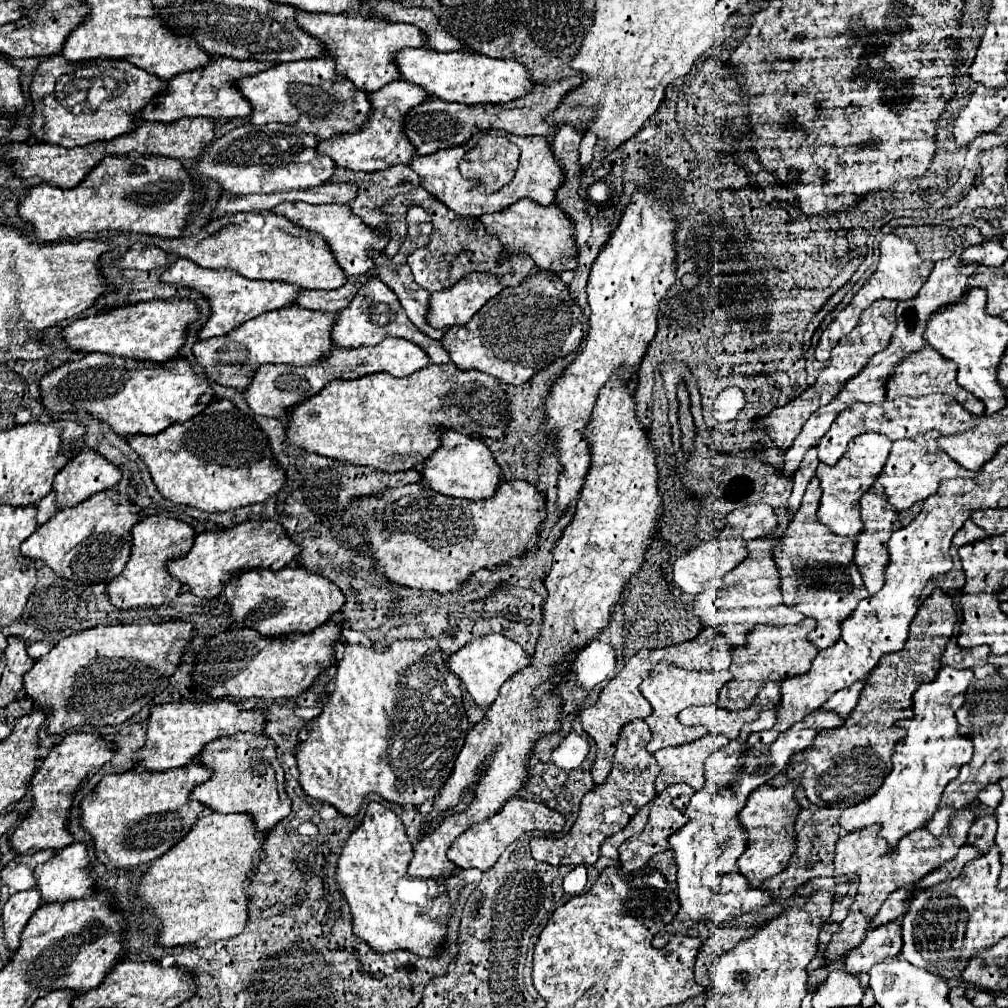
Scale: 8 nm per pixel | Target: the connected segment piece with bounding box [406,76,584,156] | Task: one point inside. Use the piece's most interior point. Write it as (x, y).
(435, 124)

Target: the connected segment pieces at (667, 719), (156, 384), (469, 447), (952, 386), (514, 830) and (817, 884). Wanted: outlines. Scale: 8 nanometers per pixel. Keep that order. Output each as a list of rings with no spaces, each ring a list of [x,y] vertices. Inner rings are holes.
[[[656,664],[652,676],[640,684],[640,690],[642,690],[644,698],[654,708],[652,716],[646,718],[646,724],[654,732],[652,740],[648,742],[648,752],[654,754],[660,748],[680,746],[680,744],[688,744],[692,740],[702,738],[708,730],[704,726],[684,726],[684,724],[680,724],[678,722],[678,712],[688,708],[688,706],[716,704],[718,696],[720,696],[720,690],[722,690],[722,686],[726,684],[728,678],[732,678],[730,670],[722,670],[722,672],[690,672],[690,670],[680,670],[680,668],[674,668],[674,666],[668,666],[668,664]]]
[[[86,354],[82,360],[62,364],[60,368],[48,372],[40,380],[40,392],[42,402],[52,412],[78,412],[84,410],[92,416],[96,416],[102,422],[108,422],[112,430],[124,438],[136,436],[136,434],[158,434],[172,426],[174,422],[186,422],[192,416],[200,414],[210,400],[214,398],[214,390],[210,388],[208,380],[196,376],[190,362],[184,358],[172,358],[168,362],[148,362],[148,360],[134,360],[134,358],[122,358],[112,354]]]
[[[446,430],[442,434],[442,446],[428,458],[428,462],[424,462],[422,478],[424,484],[438,494],[468,498],[468,500],[492,498],[500,482],[504,482],[502,468],[496,464],[492,452],[484,442],[452,430]]]
[[[924,346],[918,354],[908,356],[896,368],[896,376],[890,378],[886,384],[886,398],[888,400],[896,400],[900,396],[920,398],[920,396],[928,396],[928,394],[948,394],[948,396],[956,398],[970,414],[974,414],[974,416],[984,414],[984,402],[978,400],[976,396],[972,396],[968,390],[964,390],[956,382],[956,364],[952,364],[952,360],[944,360],[944,356],[940,356],[940,352],[936,352],[932,346]]]
[[[512,798],[512,800],[508,800],[506,804],[504,804],[504,808],[496,814],[496,816],[492,816],[492,818],[488,818],[488,820],[484,820],[484,822],[480,822],[480,824],[476,824],[476,826],[472,826],[470,830],[466,830],[458,840],[454,840],[454,844],[452,844],[452,848],[448,850],[448,858],[458,866],[458,868],[476,868],[476,870],[482,870],[482,872],[486,872],[488,868],[492,868],[494,864],[496,864],[496,860],[500,858],[500,854],[514,842],[514,840],[518,840],[522,834],[526,834],[526,832],[532,832],[532,830],[540,830],[540,832],[552,832],[552,834],[556,834],[556,832],[562,832],[564,830],[564,816],[560,814],[560,812],[556,812],[556,810],[552,810],[552,808],[548,808],[546,804],[538,804],[538,802],[532,802],[532,800],[522,800],[522,798]]]
[[[812,878],[808,882],[804,882],[802,886],[798,886],[796,894],[798,896],[810,896],[818,890],[828,890],[828,888],[834,888],[836,886],[836,878]]]

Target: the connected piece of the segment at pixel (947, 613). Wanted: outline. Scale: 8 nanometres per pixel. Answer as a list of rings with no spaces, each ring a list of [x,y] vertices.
[[[937,588],[920,604],[912,624],[910,638],[904,650],[886,654],[880,664],[868,674],[860,700],[848,720],[834,730],[816,736],[810,750],[792,756],[786,776],[798,780],[812,804],[820,808],[846,808],[872,796],[890,772],[890,756],[894,744],[906,734],[896,722],[912,718],[912,694],[918,684],[932,682],[940,670],[940,656],[952,637],[956,610],[949,594]]]

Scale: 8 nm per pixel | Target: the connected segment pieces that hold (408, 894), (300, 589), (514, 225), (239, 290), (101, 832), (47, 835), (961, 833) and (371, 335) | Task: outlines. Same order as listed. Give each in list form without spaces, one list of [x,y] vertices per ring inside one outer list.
[[[370,802],[362,824],[352,832],[342,848],[342,856],[338,860],[338,886],[344,892],[350,910],[352,910],[352,924],[354,934],[364,940],[376,952],[394,952],[394,950],[408,950],[422,958],[432,958],[440,954],[442,944],[446,942],[448,920],[452,918],[452,902],[444,884],[438,884],[434,878],[412,878],[408,876],[408,864],[412,858],[412,844],[406,836],[402,820],[378,802]]]
[[[286,566],[282,570],[258,568],[236,574],[224,586],[224,598],[232,608],[232,620],[242,628],[258,630],[264,636],[284,636],[292,632],[312,632],[340,612],[346,596],[332,584],[332,580],[308,572],[300,566]]]
[[[524,198],[502,212],[482,216],[480,222],[486,226],[486,230],[490,234],[496,234],[502,240],[506,250],[528,252],[538,268],[544,268],[544,270],[552,268],[554,272],[564,272],[564,270],[576,268],[578,248],[574,242],[574,222],[556,204],[540,206],[540,204]]]
[[[180,258],[176,264],[172,264],[162,274],[162,280],[172,282],[172,284],[190,286],[208,298],[208,302],[212,306],[212,316],[200,330],[202,340],[208,340],[214,336],[224,336],[224,334],[232,332],[236,326],[256,318],[264,312],[290,306],[290,304],[294,304],[296,296],[300,296],[300,292],[304,292],[304,288],[300,288],[296,284],[284,284],[282,280],[248,280],[248,278],[236,274],[234,270],[208,270],[186,258]]]
[[[200,762],[168,772],[128,770],[124,774],[104,776],[98,790],[94,790],[80,806],[82,826],[96,840],[98,860],[110,870],[132,870],[156,860],[162,852],[176,846],[206,810],[204,804],[194,802],[188,796],[196,784],[204,784],[210,776],[212,768]]]
[[[66,734],[64,740],[50,750],[48,758],[42,760],[42,766],[32,778],[30,792],[34,796],[34,810],[12,834],[12,848],[18,854],[34,854],[46,848],[60,850],[70,846],[74,836],[68,832],[68,816],[74,804],[74,794],[84,784],[84,780],[100,770],[112,756],[114,746],[106,742],[102,734]]]
[[[964,808],[952,818],[948,830],[940,838],[934,838],[932,834],[920,828],[904,836],[896,846],[896,850],[890,854],[886,854],[886,840],[878,836],[878,830],[880,830],[878,826],[868,826],[864,830],[850,832],[844,838],[840,838],[836,842],[836,854],[834,854],[834,876],[842,876],[844,872],[856,874],[858,894],[856,894],[856,902],[848,912],[848,918],[844,920],[844,924],[840,924],[842,932],[834,938],[834,942],[828,944],[828,964],[846,956],[846,952],[856,948],[856,944],[862,944],[864,934],[870,930],[872,916],[876,916],[876,912],[880,910],[880,904],[890,896],[890,892],[894,892],[904,884],[922,880],[926,874],[930,874],[932,870],[952,860],[960,850],[960,846],[966,844],[966,834],[972,822],[974,822],[972,810]]]
[[[372,276],[368,280],[368,284],[364,284],[358,290],[358,294],[350,302],[350,306],[336,314],[336,322],[332,326],[332,340],[334,340],[336,346],[342,346],[342,348],[360,348],[360,346],[376,346],[388,336],[404,338],[404,340],[410,340],[410,342],[418,344],[430,356],[430,360],[434,364],[446,364],[450,360],[448,352],[444,350],[444,346],[438,340],[432,340],[430,336],[424,336],[408,320],[408,316],[404,316],[404,308],[400,304],[400,300],[396,298],[396,294],[378,276]]]

